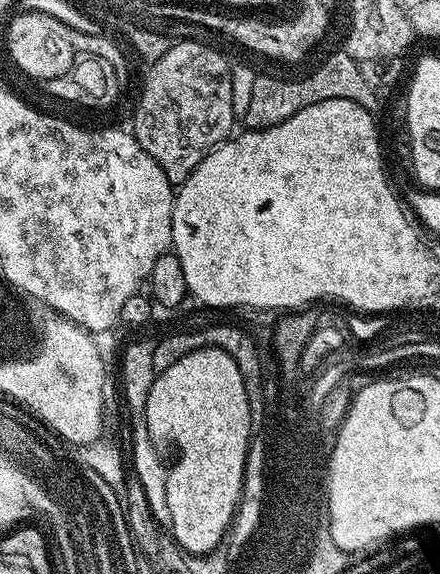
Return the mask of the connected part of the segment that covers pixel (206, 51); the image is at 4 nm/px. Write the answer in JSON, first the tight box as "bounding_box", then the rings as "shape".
{"bounding_box":[131,42,234,185],"shape":[[[176,42],[148,68],[131,126],[141,148],[155,157],[159,169],[174,185],[185,183],[210,151],[230,138],[234,130],[231,63],[215,48],[189,42]]]}

